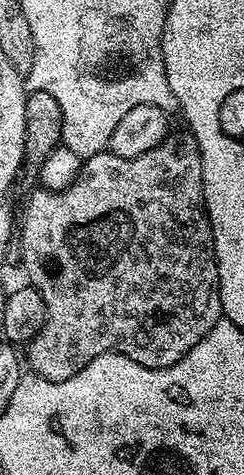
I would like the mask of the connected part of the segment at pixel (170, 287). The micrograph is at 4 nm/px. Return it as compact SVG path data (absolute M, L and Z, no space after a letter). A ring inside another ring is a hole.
M188 131L170 132L169 136L164 137L155 147L151 147L151 151L147 151L138 157L120 157L111 152L96 153L90 157L84 158L81 163L81 170L75 179L75 183L71 183L71 187L66 189L43 189L34 188L35 191L25 201L25 210L19 213L19 245L21 241L21 261L25 264L25 273L28 284L39 291L39 295L43 295L43 303L47 307L47 319L43 323L43 327L37 332L29 345L29 361L27 357L27 365L29 365L34 374L48 381L62 381L63 379L71 379L71 375L75 375L79 371L83 371L87 367L87 363L91 363L95 359L99 359L99 355L104 353L122 353L124 357L129 357L135 363L139 363L148 369L166 369L175 363L179 363L179 359L183 359L183 355L187 355L187 351L191 351L191 347L195 347L195 343L199 343L199 339L203 339L207 335L207 331L211 331L211 327L215 327L217 321L222 320L221 312L221 296L219 295L219 267L215 259L215 243L213 242L213 228L209 222L209 213L205 209L205 196L203 195L203 159L199 151L199 143L193 138L193 134Z

